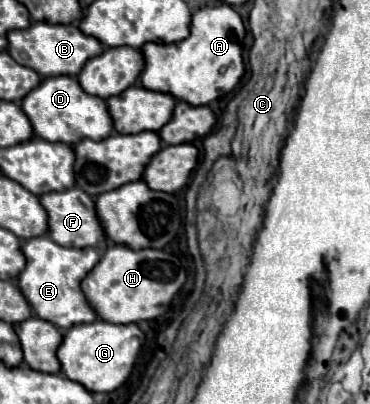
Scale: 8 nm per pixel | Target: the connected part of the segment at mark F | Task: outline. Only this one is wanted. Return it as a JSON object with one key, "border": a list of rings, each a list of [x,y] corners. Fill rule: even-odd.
{"border":[[[69,188],[63,192],[47,192],[39,196],[41,206],[47,210],[49,216],[49,236],[59,246],[97,246],[105,236],[101,234],[101,226],[97,226],[97,216],[93,214],[93,198],[87,196],[83,190]]]}

